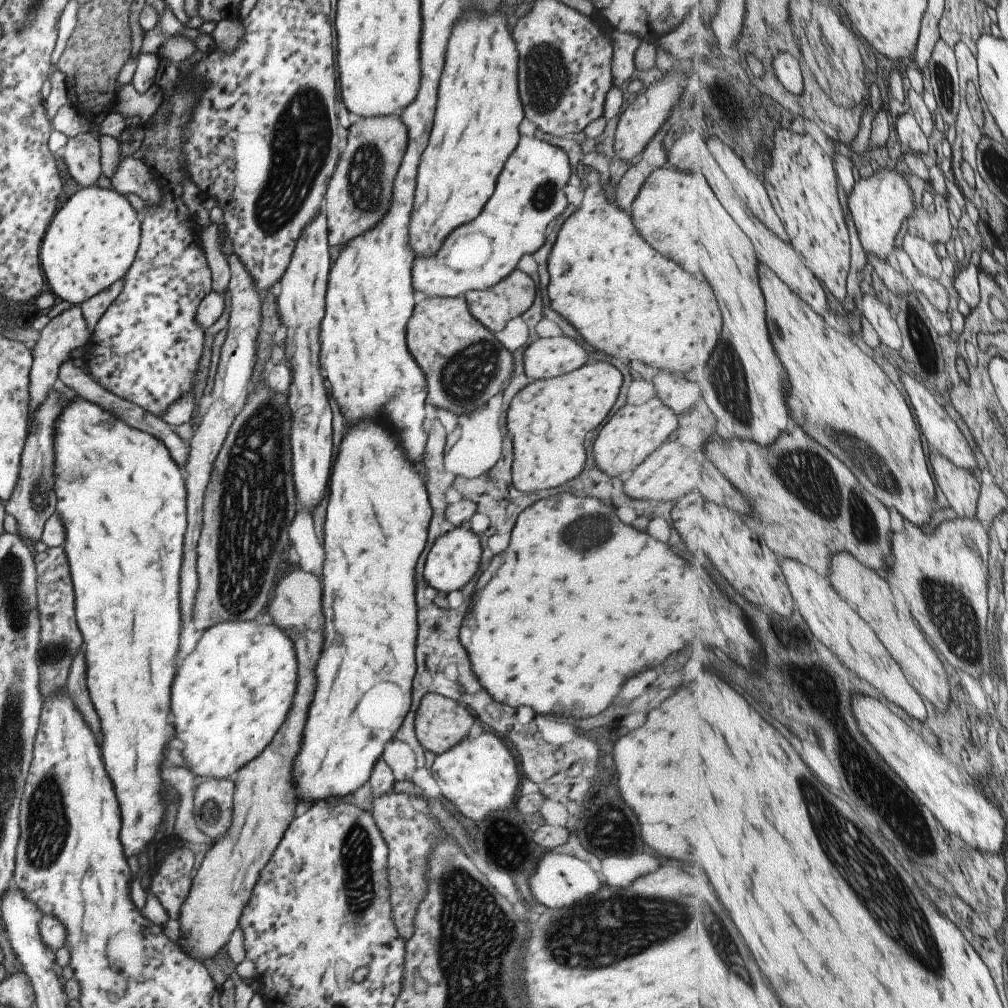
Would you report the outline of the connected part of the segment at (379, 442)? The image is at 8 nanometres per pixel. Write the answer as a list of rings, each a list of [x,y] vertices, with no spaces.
[[[367,420],[367,422],[361,422],[361,424],[355,424],[355,426],[351,426],[351,428],[347,428],[345,430],[345,434],[343,434],[343,438],[341,438],[341,444],[339,444],[339,452],[337,452],[337,458],[335,458],[335,462],[333,462],[333,468],[331,468],[331,474],[329,474],[329,488],[327,488],[327,508],[325,508],[325,532],[323,532],[323,568],[321,568],[321,588],[323,588],[323,592],[321,592],[321,612],[323,612],[323,618],[325,618],[325,626],[323,626],[323,648],[321,648],[321,656],[317,658],[317,664],[315,664],[315,676],[317,676],[317,680],[315,680],[315,692],[313,692],[313,700],[311,700],[311,704],[309,704],[309,710],[307,710],[307,720],[305,720],[305,732],[301,734],[301,748],[299,748],[299,752],[297,752],[297,758],[293,758],[293,766],[292,766],[292,782],[294,783],[294,788],[296,789],[296,800],[298,802],[310,802],[315,804],[317,801],[333,801],[333,800],[349,800],[351,797],[351,793],[355,792],[359,786],[363,786],[363,784],[368,782],[368,778],[373,768],[373,765],[376,763],[376,760],[380,757],[380,754],[383,752],[383,747],[385,742],[389,739],[393,738],[395,731],[401,726],[403,717],[407,714],[411,704],[411,691],[412,691],[412,680],[413,680],[413,672],[415,672],[415,658],[413,658],[413,650],[415,650],[415,634],[417,634],[417,622],[415,622],[415,610],[417,610],[417,606],[415,606],[415,598],[413,598],[413,570],[415,570],[415,562],[417,562],[417,556],[421,554],[421,550],[423,550],[423,546],[425,546],[425,534],[427,534],[427,524],[429,524],[429,516],[431,516],[431,508],[429,508],[429,502],[427,502],[427,492],[425,492],[425,488],[423,488],[423,480],[421,480],[421,476],[417,476],[417,470],[405,460],[405,454],[401,452],[401,448],[399,448],[399,444],[397,444],[397,440],[395,440],[395,436],[385,428],[385,426],[381,426],[381,424],[373,424],[371,420]]]

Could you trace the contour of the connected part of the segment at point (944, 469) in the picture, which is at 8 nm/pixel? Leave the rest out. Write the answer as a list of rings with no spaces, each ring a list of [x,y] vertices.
[[[931,451],[929,457],[933,472],[936,472],[936,482],[957,516],[961,519],[977,518],[982,493],[979,480],[969,469],[954,465],[939,452]]]

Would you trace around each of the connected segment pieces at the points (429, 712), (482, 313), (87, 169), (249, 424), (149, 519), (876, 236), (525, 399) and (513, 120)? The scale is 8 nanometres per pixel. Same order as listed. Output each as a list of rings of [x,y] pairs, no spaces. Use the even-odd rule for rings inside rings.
[[[425,693],[413,719],[415,738],[424,750],[438,755],[467,737],[473,724],[464,705],[437,693]]]
[[[513,269],[505,278],[497,284],[481,290],[472,290],[463,295],[468,311],[477,319],[487,330],[492,333],[500,331],[512,318],[519,317],[527,308],[531,306],[537,286],[521,270]]]
[[[78,133],[69,137],[59,151],[69,176],[81,189],[95,185],[100,172],[100,146],[95,136],[89,133]]]
[[[261,382],[246,398],[245,406],[231,423],[213,461],[204,492],[202,527],[196,544],[198,585],[192,614],[193,628],[199,632],[225,621],[253,621],[270,600],[268,592],[271,592],[275,580],[279,554],[287,546],[287,526],[295,512],[295,494],[291,484],[290,424],[286,394],[273,392]]]
[[[75,397],[67,405],[67,408],[60,412],[56,420],[57,426],[53,433],[53,454],[55,460],[52,468],[54,480],[55,513],[60,518],[65,531],[65,538],[62,544],[74,592],[74,615],[76,625],[82,636],[82,649],[86,672],[87,692],[92,702],[99,724],[101,724],[101,734],[103,734],[103,744],[101,744],[101,756],[105,764],[105,772],[113,782],[113,790],[119,802],[121,810],[121,832],[119,832],[119,842],[123,846],[123,854],[131,856],[141,850],[145,850],[147,842],[153,841],[153,834],[161,822],[163,816],[163,806],[159,800],[159,790],[161,790],[161,780],[157,776],[159,762],[163,760],[161,752],[165,746],[165,740],[169,734],[173,734],[173,728],[169,724],[169,686],[173,678],[173,662],[179,646],[179,608],[177,608],[177,590],[179,590],[179,564],[181,564],[181,544],[183,544],[183,532],[186,524],[186,504],[183,471],[169,456],[165,445],[160,441],[140,430],[131,428],[125,421],[116,416],[111,416],[111,412],[101,410],[98,404],[86,401],[84,398]]]
[[[879,168],[873,176],[860,179],[854,186],[853,192],[847,198],[847,208],[852,215],[852,221],[855,224],[862,248],[865,252],[874,254],[881,258],[881,260],[889,260],[889,256],[895,250],[895,240],[897,240],[897,236],[899,236],[899,232],[903,228],[903,222],[912,218],[916,210],[914,192],[912,186],[908,183],[907,176],[903,177],[895,170],[889,171],[885,168]]]
[[[606,361],[584,364],[568,373],[537,379],[516,392],[502,426],[512,442],[510,477],[521,492],[549,490],[575,478],[583,468],[583,436],[609,414],[621,388],[621,373]]]
[[[475,12],[453,26],[447,42],[445,66],[439,78],[437,104],[433,116],[433,128],[429,132],[427,148],[421,152],[417,178],[415,178],[415,202],[409,216],[409,244],[415,257],[431,257],[443,244],[447,234],[457,226],[473,220],[487,198],[493,194],[493,184],[505,158],[513,152],[519,132],[517,126],[523,120],[523,108],[517,96],[517,52],[511,36],[505,28],[503,16],[479,18]]]

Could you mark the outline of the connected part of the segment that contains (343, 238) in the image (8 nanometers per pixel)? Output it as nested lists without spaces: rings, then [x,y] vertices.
[[[393,115],[361,118],[348,128],[345,149],[340,152],[321,201],[329,246],[343,246],[347,240],[371,228],[385,214],[393,176],[407,142],[405,126]]]

